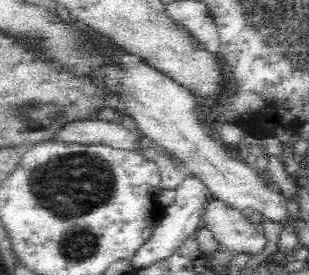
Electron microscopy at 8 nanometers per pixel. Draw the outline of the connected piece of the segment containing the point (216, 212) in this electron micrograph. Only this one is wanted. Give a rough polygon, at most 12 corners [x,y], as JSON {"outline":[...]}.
{"outline":[[210,199],[203,225],[230,254],[268,244],[239,210]]}

